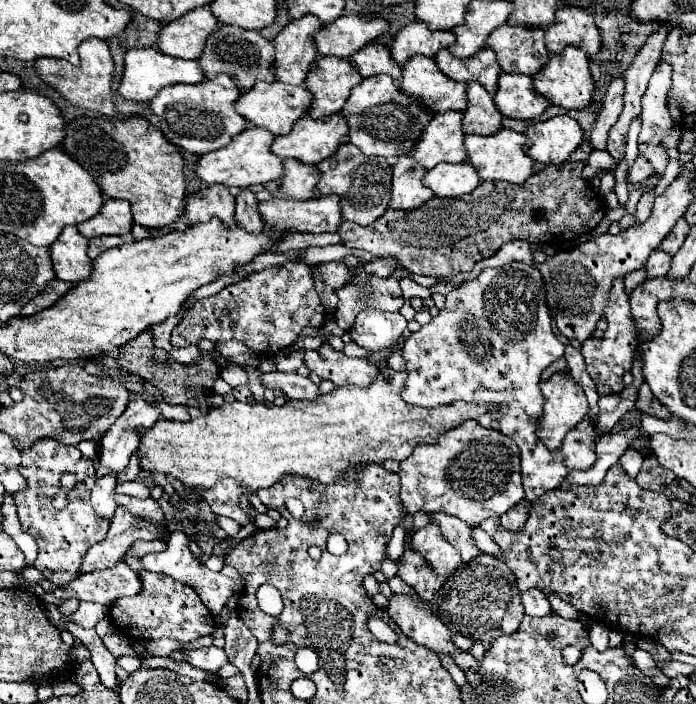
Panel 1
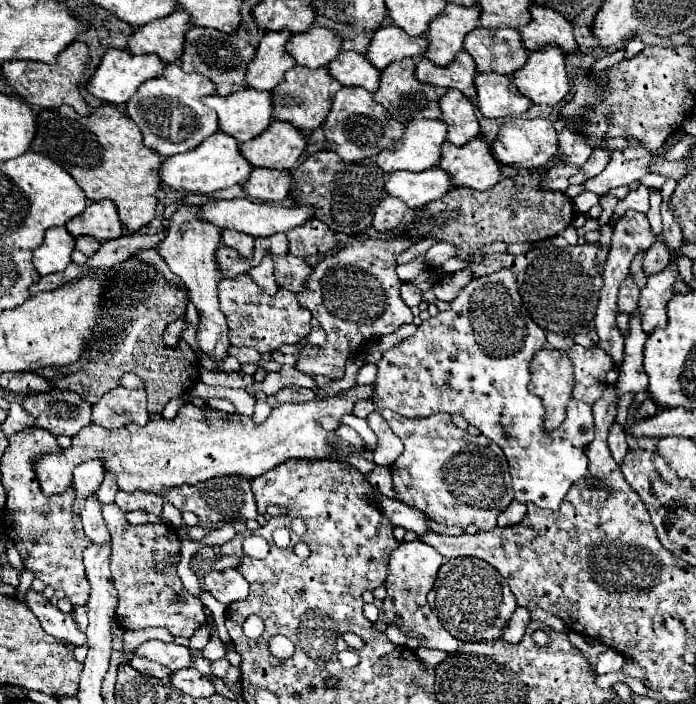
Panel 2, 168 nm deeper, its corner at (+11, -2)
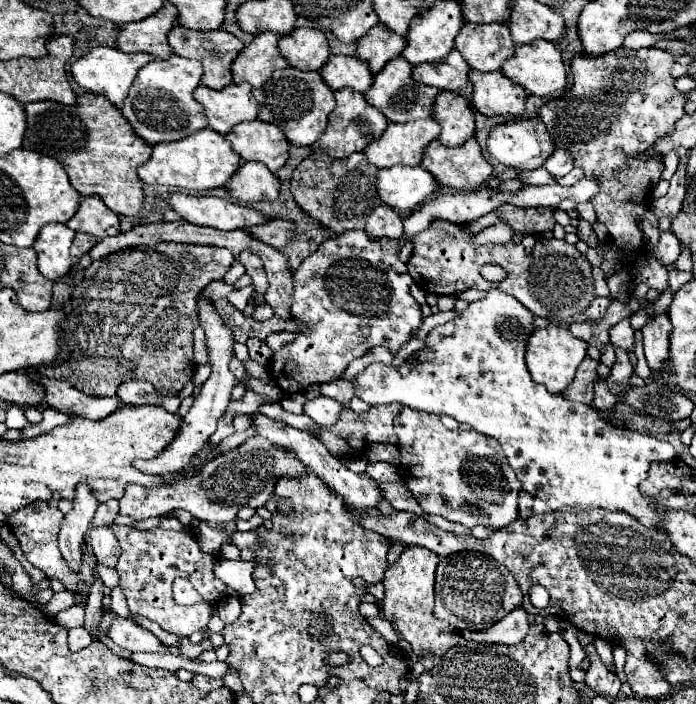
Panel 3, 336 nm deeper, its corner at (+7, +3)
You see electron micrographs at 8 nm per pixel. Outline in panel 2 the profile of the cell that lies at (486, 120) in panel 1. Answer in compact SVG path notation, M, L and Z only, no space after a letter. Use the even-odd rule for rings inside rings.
M448 89L448 93L440 99L440 109L442 109L442 121L448 125L450 143L464 145L480 135L476 109L464 93Z

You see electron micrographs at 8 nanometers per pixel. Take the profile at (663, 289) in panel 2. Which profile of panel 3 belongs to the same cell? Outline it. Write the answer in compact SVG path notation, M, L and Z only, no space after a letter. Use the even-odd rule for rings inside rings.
M656 314L652 320L642 328L644 336L644 356L654 372L662 372L668 362L668 334L670 334L670 320L666 314Z

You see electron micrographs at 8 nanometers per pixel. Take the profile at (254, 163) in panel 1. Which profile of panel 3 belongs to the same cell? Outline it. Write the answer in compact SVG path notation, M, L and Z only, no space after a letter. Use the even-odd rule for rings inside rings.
M206 128L206 130L198 130L196 134L190 134L184 140L158 142L156 146L152 146L150 160L138 166L138 178L144 184L152 184L152 186L160 184L160 186L176 186L188 192L202 192L202 190L224 186L230 180L230 176L236 172L240 162L242 160L232 150L230 142L222 134Z

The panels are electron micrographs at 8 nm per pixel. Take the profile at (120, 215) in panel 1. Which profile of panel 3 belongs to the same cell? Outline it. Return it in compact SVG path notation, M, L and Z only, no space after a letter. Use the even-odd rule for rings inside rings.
M86 196L80 202L78 212L68 222L70 230L92 234L96 238L120 234L120 218L116 212L108 210L106 204L96 196Z

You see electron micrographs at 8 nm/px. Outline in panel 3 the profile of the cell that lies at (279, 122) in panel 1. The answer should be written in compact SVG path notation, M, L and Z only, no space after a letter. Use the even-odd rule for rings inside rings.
M230 84L224 90L198 86L194 90L194 98L204 106L208 128L226 134L232 126L240 122L256 120L258 102L250 92L250 84Z

